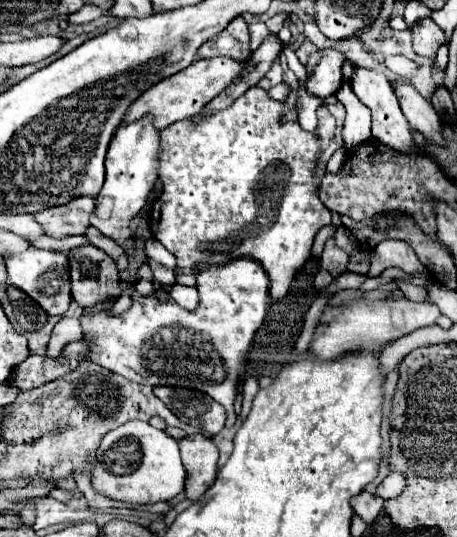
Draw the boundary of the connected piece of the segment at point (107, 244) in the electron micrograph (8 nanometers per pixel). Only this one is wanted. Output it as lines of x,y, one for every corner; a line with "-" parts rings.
89,227
87,237
89,237
89,241
91,241
95,247
103,249
103,251
105,251
109,257
119,259
119,257
123,255
123,247
121,247
121,245
117,245
117,243
115,243
111,237
107,237
107,235
99,233
95,227

